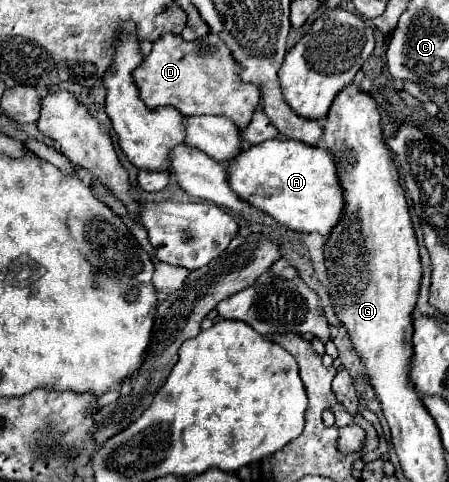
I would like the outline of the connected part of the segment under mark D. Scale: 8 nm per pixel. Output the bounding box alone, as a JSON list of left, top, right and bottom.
[134,32,260,128]

